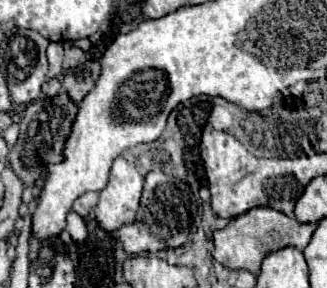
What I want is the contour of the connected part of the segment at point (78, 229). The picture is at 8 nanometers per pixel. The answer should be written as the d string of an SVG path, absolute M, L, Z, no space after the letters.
M70 211L70 215L68 215L66 231L72 235L72 239L74 239L74 241L84 241L84 239L86 239L86 235L88 235L86 225L84 225L84 221L82 221L82 217L80 217L80 215L76 215L74 211Z

